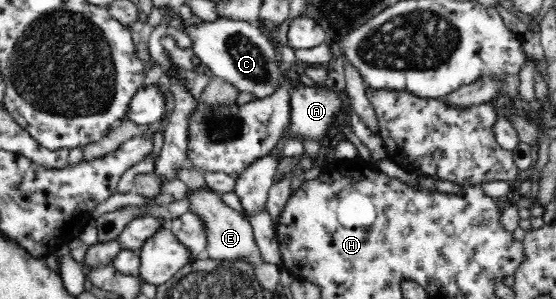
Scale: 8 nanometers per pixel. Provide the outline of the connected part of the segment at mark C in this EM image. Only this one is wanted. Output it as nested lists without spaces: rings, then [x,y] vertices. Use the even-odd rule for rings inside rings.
[[[218,17],[213,22],[203,21],[201,25],[184,25],[184,21],[180,20],[184,32],[192,40],[192,48],[200,52],[202,64],[211,70],[212,75],[219,76],[233,84],[239,90],[239,93],[252,93],[253,99],[263,99],[281,87],[283,74],[281,74],[281,69],[279,69],[276,59],[277,48],[254,23],[249,21],[233,21],[226,17]]]

